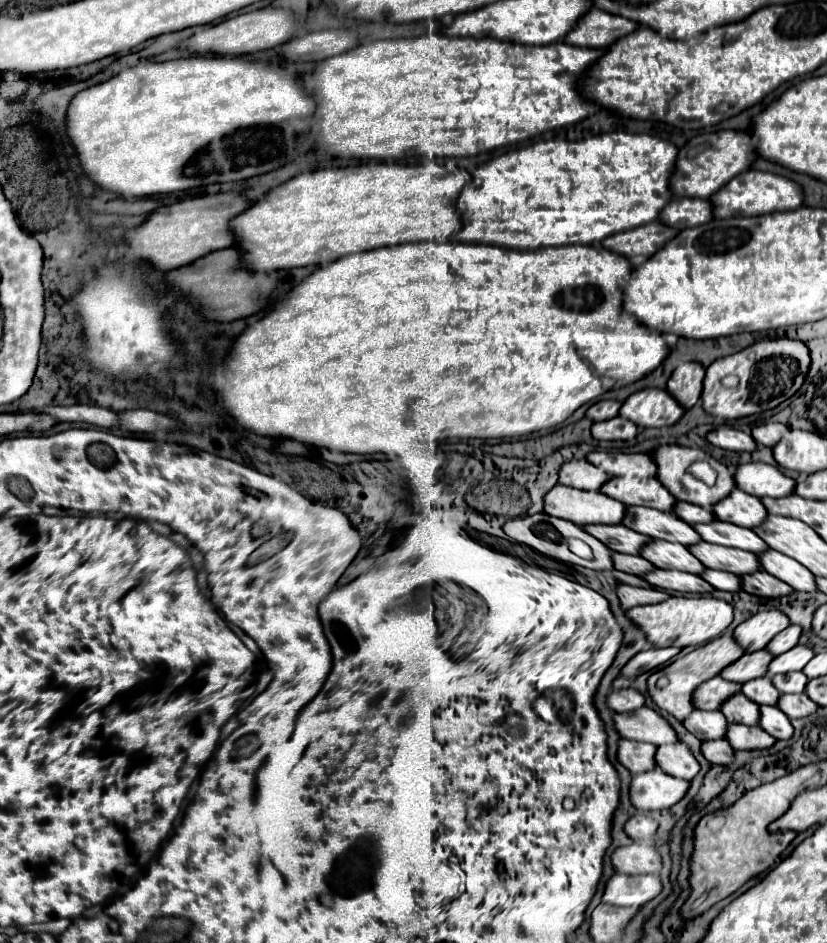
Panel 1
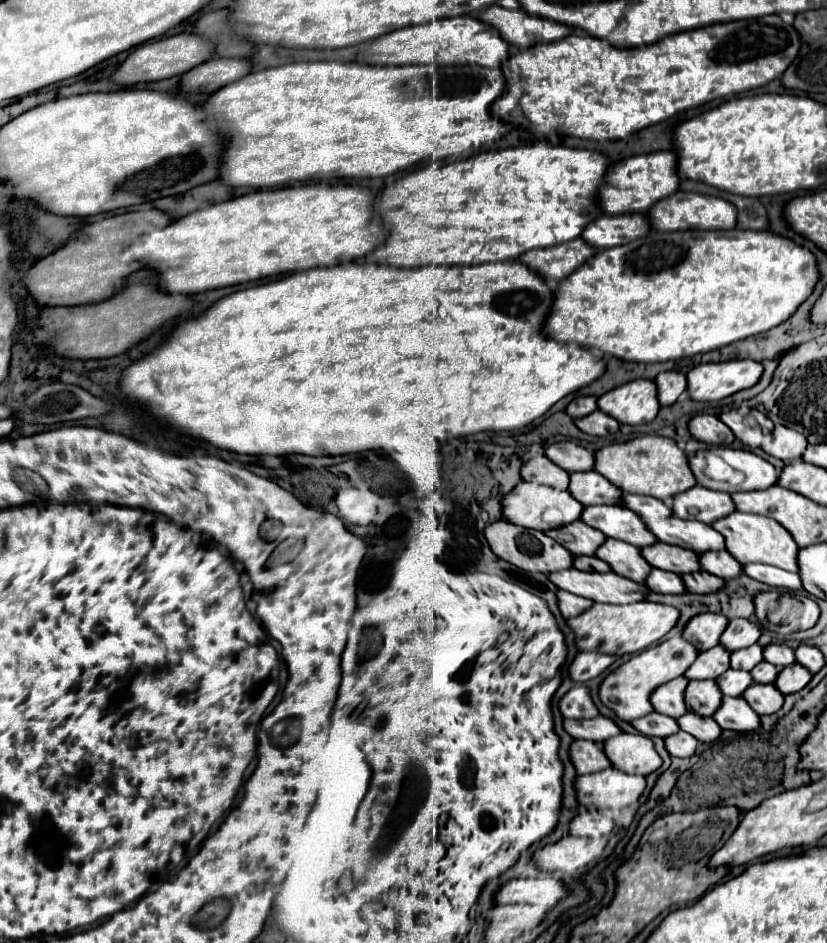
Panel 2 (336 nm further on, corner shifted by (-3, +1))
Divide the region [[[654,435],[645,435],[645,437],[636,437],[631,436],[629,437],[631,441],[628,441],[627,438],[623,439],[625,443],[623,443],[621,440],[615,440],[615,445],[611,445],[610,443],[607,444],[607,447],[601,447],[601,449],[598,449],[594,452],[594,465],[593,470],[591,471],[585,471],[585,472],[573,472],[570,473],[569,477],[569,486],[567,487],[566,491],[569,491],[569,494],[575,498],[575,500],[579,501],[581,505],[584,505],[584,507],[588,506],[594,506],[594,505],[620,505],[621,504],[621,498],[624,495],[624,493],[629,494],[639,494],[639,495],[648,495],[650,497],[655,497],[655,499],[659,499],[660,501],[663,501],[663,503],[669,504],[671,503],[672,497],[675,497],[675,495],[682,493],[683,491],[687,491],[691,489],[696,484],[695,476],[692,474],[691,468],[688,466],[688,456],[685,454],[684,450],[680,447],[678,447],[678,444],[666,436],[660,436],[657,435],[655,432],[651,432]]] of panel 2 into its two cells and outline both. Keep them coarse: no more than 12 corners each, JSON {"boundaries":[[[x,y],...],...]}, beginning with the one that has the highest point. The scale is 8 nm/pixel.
{"boundaries":[[[631,436],[596,450],[592,471],[669,504],[691,489],[673,439]],[[595,471],[570,473],[569,494],[584,507],[620,505],[624,495]]]}

